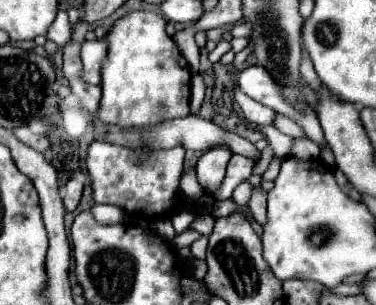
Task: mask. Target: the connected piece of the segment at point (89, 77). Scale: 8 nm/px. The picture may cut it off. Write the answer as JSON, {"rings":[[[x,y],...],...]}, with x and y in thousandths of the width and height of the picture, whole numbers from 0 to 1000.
{"rings":[[[271,131],[223,138],[213,157],[218,190],[218,262],[229,275],[266,275],[266,223],[282,184],[282,144]]]}

